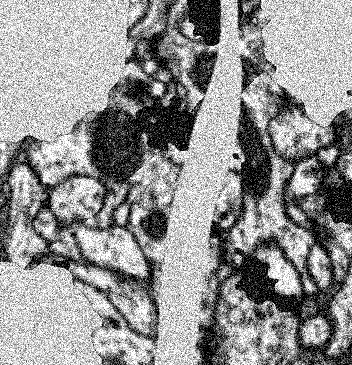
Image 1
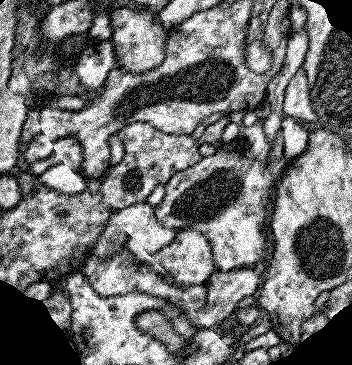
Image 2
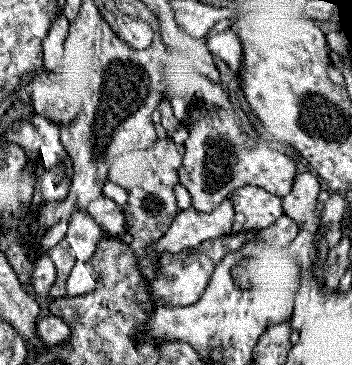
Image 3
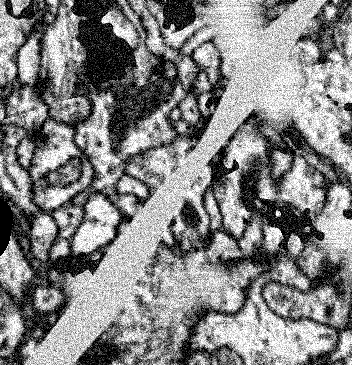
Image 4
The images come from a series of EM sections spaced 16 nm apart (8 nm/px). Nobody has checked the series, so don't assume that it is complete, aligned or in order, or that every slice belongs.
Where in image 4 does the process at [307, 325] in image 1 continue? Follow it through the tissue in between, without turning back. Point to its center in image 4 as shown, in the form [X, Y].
[47, 300]

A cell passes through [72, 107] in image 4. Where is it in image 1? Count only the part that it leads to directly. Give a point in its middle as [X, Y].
[300, 131]

